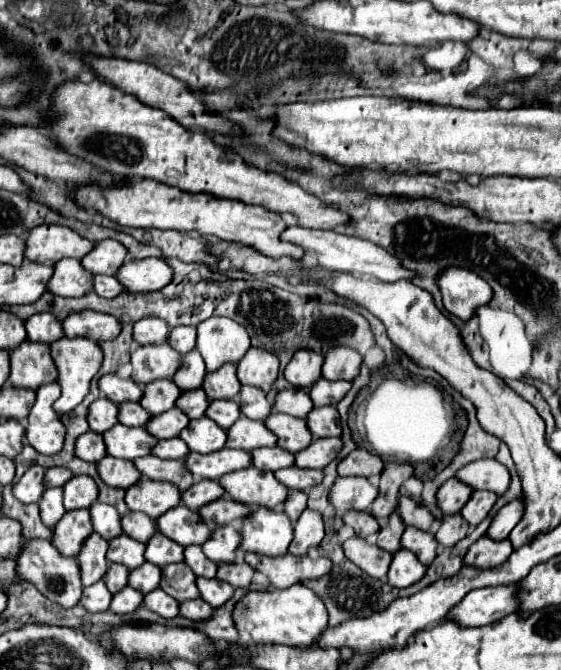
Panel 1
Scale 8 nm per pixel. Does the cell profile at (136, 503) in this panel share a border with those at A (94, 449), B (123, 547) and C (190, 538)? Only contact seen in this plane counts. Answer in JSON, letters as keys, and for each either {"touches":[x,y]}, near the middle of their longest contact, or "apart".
{"A":"apart","B":"apart","C":{"touches":[168,510]}}

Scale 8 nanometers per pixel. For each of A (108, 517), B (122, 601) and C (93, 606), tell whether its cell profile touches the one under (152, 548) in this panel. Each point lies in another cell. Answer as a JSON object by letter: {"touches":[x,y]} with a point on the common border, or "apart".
{"A":"apart","B":"apart","C":"apart"}

